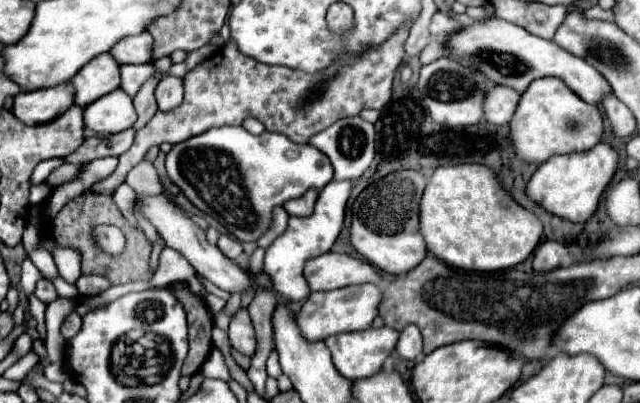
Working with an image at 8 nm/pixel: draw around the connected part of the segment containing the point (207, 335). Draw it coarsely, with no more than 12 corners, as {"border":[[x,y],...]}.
{"border":[[187,282],[171,292],[183,304],[189,322],[189,354],[183,376],[193,376],[213,344],[213,318],[203,298]]}

